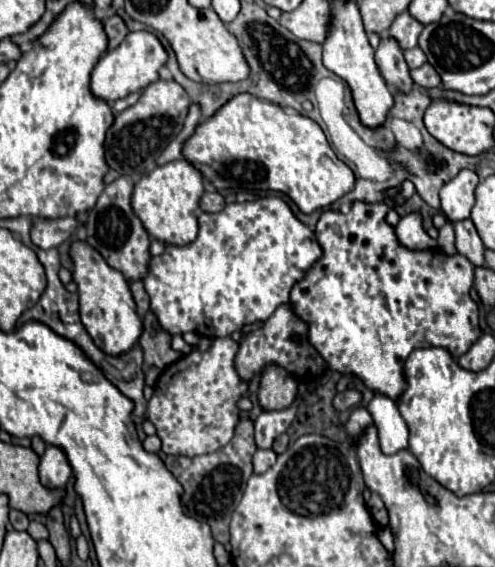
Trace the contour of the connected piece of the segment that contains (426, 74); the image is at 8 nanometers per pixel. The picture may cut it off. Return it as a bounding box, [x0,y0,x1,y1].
[410,64,440,90]

